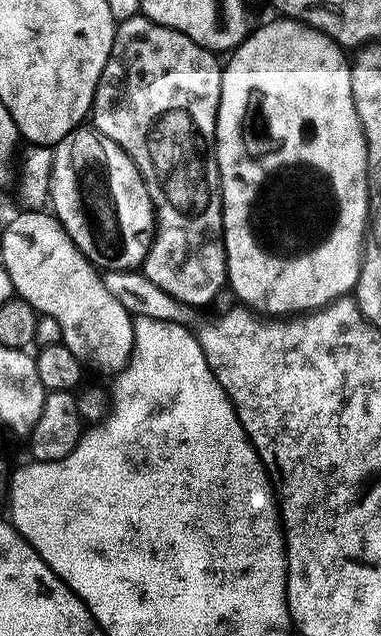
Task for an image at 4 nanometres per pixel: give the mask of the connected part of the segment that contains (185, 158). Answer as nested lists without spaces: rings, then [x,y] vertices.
[[[135,16],[136,18],[128,18],[125,22],[121,21],[116,28],[116,35],[112,41],[112,47],[110,48],[110,56],[108,57],[108,62],[102,68],[102,74],[96,82],[96,88],[92,91],[92,96],[90,99],[90,105],[92,105],[92,114],[90,110],[90,122],[92,118],[91,125],[96,129],[99,134],[106,136],[110,140],[114,140],[114,144],[118,144],[118,148],[122,148],[126,152],[126,156],[130,156],[130,160],[134,160],[134,164],[138,168],[138,172],[142,176],[142,180],[146,184],[148,189],[148,195],[152,201],[152,207],[156,209],[156,217],[158,219],[158,226],[153,239],[152,246],[148,249],[148,255],[144,258],[144,264],[142,267],[142,272],[150,280],[154,280],[154,284],[158,284],[158,288],[162,288],[162,292],[166,292],[170,297],[176,298],[179,302],[185,302],[186,305],[199,308],[199,306],[204,306],[206,304],[212,304],[215,300],[215,294],[218,293],[219,289],[226,284],[226,279],[228,277],[228,257],[224,254],[224,205],[222,204],[222,196],[220,195],[220,169],[216,163],[216,117],[218,116],[218,104],[220,103],[220,76],[222,73],[222,62],[213,51],[207,50],[205,46],[199,46],[194,40],[190,40],[190,36],[186,36],[182,32],[177,30],[171,30],[165,26],[160,26],[156,22],[151,22],[148,18],[143,16]]]

